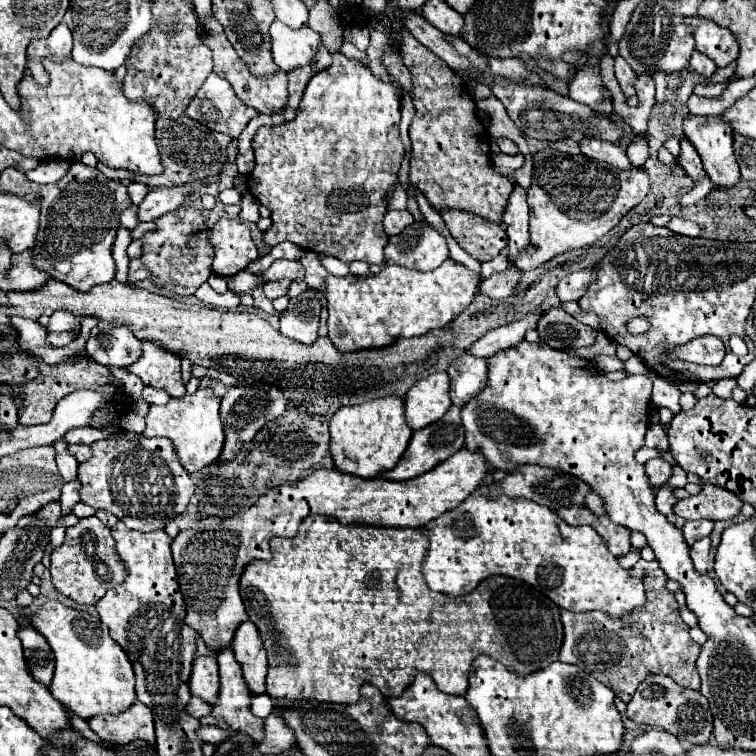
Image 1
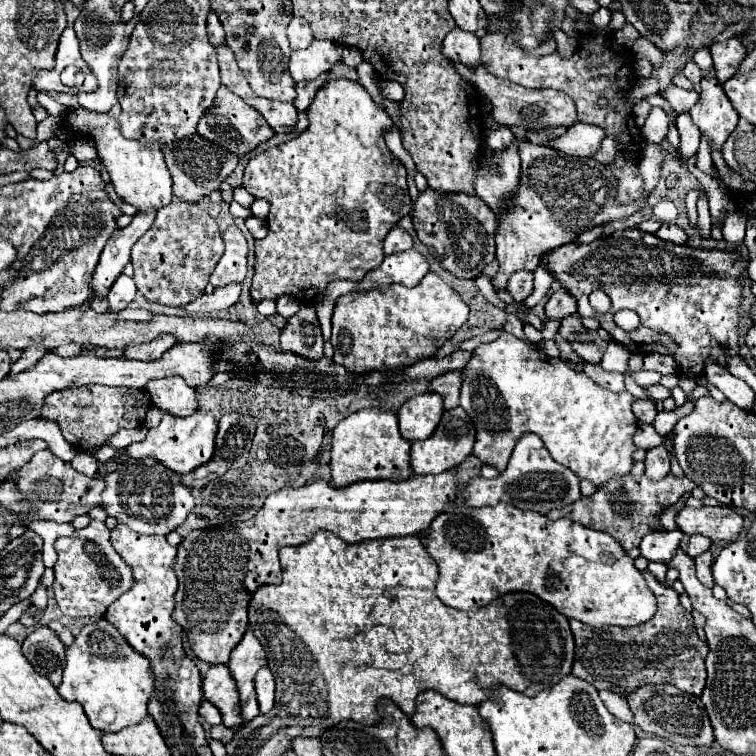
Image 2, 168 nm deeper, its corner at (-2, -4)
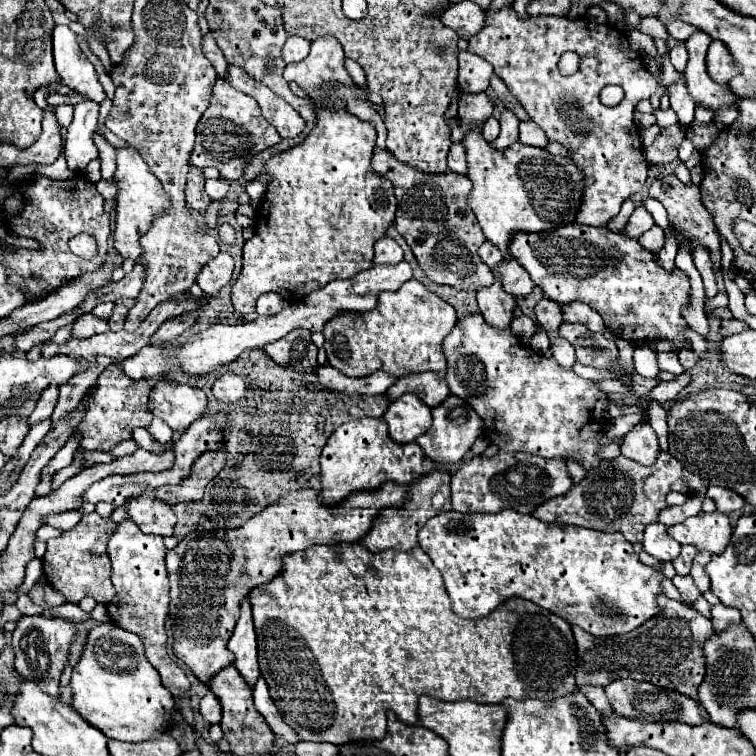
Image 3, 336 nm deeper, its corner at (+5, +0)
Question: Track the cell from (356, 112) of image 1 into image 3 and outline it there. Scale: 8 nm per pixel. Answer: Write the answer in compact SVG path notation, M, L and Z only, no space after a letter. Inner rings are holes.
M331 93L331 103L333 107L327 107L327 105L317 105L315 107L315 113L317 113L317 119L315 119L315 127L309 131L309 135L295 147L287 149L287 151L281 151L277 155L273 155L271 159L267 159L259 171L257 177L263 177L267 175L269 177L269 183L267 183L267 195L265 195L265 201L263 201L263 211L259 209L257 211L257 217L255 217L255 235L251 239L245 241L245 247L243 247L243 269L241 269L241 275L239 279L235 281L233 285L233 307L237 313L241 315L247 315L247 313L253 313L255 311L255 301L259 295L263 293L279 293L287 303L297 303L297 301L303 301L309 293L313 293L315 289L321 289L325 287L329 281L335 281L335 279L349 279L353 277L357 271L361 269L369 269L373 267L373 243L383 237L387 233L387 227L393 223L395 219L395 211L397 211L397 197L393 193L393 183L387 179L387 177L381 177L379 173L373 171L371 167L371 157L373 157L373 147L375 147L375 135L377 131L373 129L373 125L369 125L369 121L361 121L359 117L353 117L347 109L345 109L345 103L339 101L337 93Z

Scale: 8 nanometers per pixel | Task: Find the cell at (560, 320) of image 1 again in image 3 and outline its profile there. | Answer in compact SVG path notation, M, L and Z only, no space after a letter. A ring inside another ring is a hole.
M561 323L559 333L575 347L579 363L597 369L617 369L615 359L619 355L619 349L615 341L605 339L601 333L589 331L579 323Z

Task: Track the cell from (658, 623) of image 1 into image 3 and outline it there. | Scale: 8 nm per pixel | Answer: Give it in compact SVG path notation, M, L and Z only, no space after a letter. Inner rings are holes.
M657 595L657 603L661 611L625 635L593 637L581 627L571 627L579 655L579 665L575 671L575 681L579 687L607 687L619 677L629 677L637 681L649 681L697 699L697 687L705 675L703 643L715 631L711 619L699 615L691 605L669 599L667 595Z

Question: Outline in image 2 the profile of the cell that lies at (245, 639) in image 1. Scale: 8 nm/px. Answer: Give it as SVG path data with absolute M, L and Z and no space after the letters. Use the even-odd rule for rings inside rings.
M260 669L256 675L256 693L258 693L258 703L260 703L260 713L266 715L274 707L274 677L270 669Z

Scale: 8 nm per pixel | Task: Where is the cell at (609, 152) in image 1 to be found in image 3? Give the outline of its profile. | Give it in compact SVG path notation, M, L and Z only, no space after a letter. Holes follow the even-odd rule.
M525 121L519 125L519 141L525 145L535 145L535 147L547 147L549 139L545 137L545 131L533 121Z

